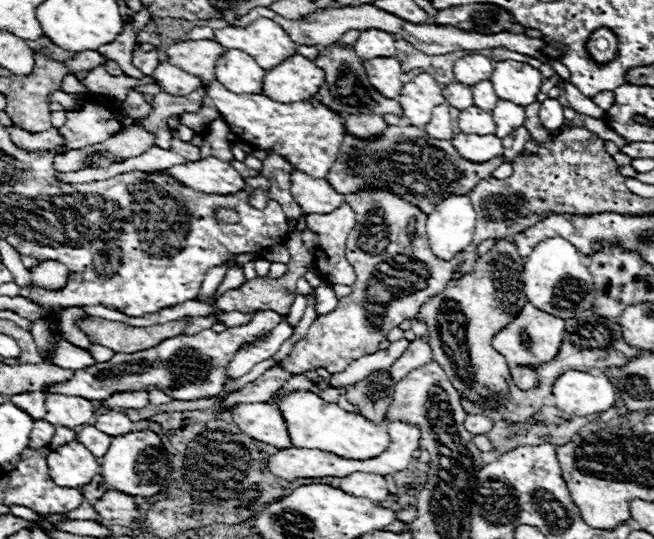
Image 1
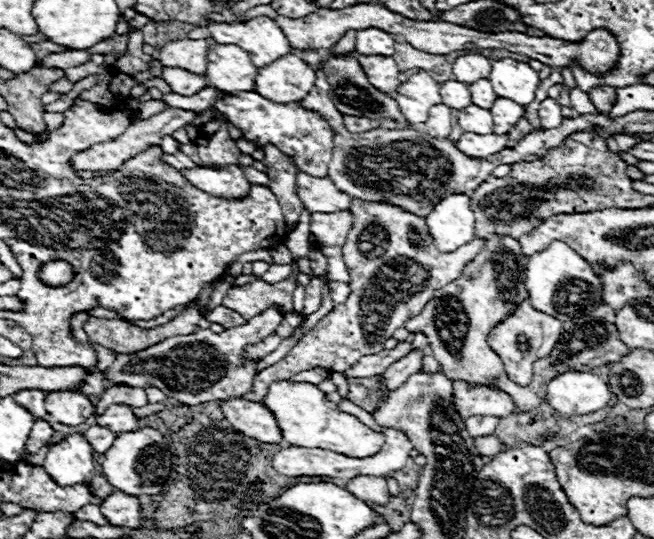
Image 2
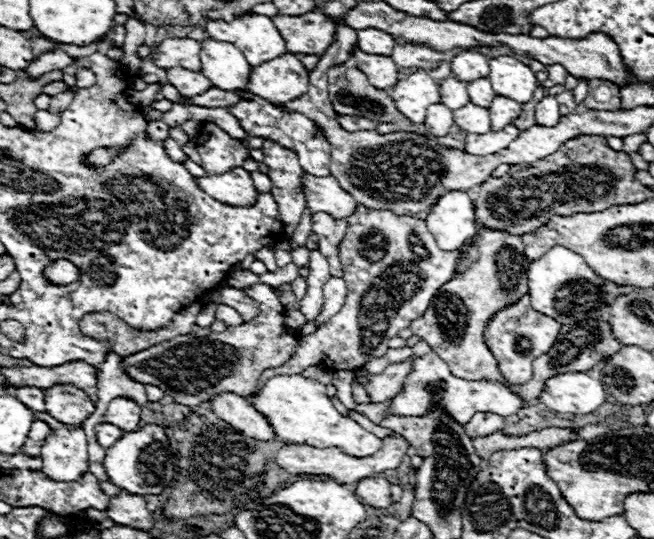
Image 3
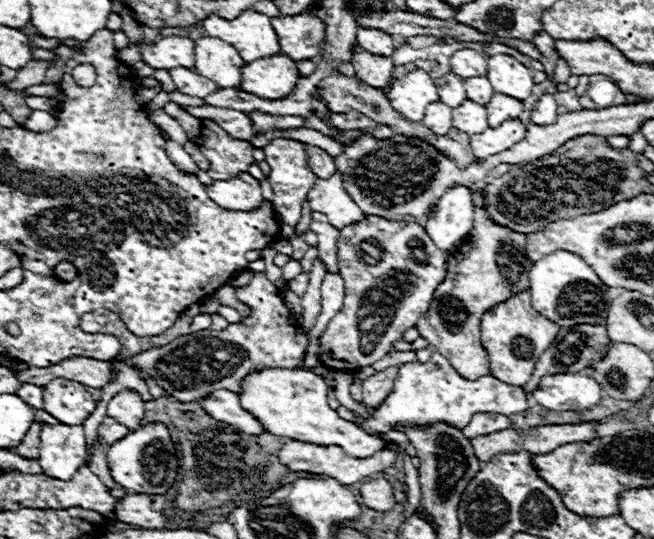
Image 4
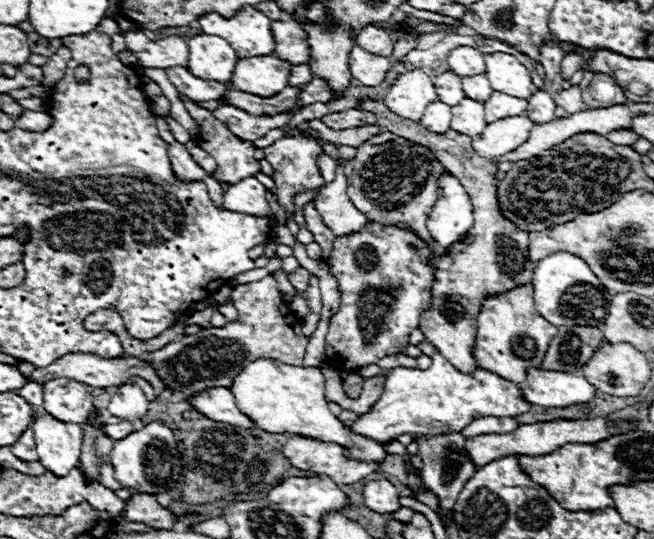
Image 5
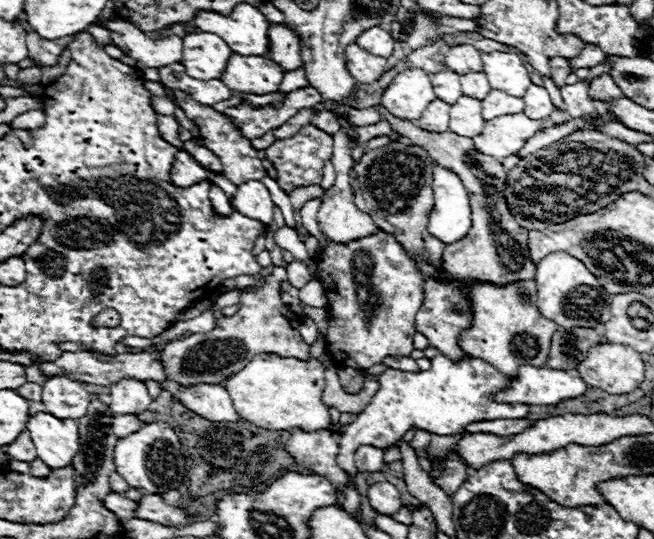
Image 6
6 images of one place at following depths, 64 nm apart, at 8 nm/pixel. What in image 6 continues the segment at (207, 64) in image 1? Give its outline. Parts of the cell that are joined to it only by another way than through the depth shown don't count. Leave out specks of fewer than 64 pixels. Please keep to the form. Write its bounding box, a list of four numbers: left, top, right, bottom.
[104,20,182,68]

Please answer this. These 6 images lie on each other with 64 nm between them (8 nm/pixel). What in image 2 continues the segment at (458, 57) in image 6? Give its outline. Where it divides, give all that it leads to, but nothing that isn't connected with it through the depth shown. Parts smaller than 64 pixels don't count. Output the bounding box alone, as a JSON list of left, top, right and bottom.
[452,54,490,82]

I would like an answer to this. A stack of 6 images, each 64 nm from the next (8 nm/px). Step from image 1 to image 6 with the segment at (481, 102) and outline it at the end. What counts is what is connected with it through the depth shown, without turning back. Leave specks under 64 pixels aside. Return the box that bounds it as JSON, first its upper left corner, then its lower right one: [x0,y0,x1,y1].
[460,72,490,100]

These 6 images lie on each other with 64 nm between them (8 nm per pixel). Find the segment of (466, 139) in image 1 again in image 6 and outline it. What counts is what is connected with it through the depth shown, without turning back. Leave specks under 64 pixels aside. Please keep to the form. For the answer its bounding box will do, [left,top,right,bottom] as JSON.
[472,112,542,160]

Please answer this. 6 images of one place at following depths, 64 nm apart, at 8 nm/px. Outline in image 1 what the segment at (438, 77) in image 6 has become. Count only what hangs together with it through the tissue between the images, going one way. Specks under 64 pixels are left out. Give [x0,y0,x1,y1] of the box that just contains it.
[442,82,474,110]

